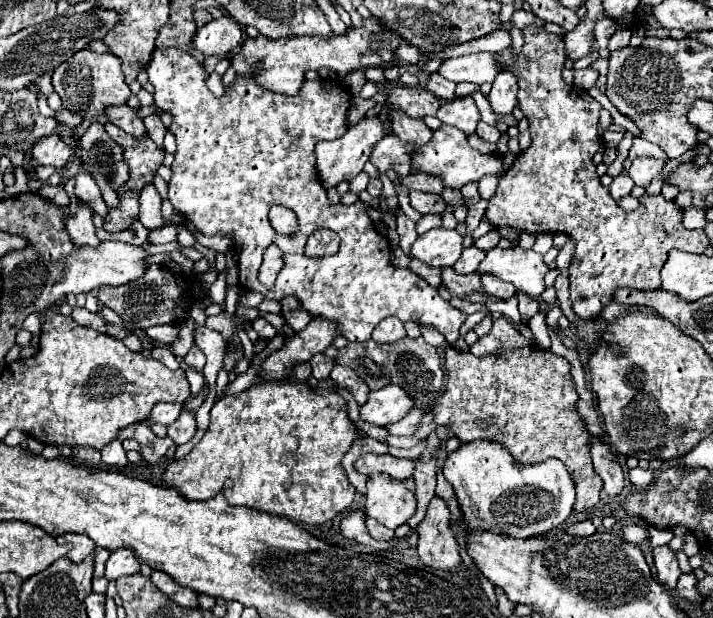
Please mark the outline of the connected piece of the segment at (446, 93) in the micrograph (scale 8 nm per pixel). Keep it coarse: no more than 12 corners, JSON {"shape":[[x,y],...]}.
{"shape":[[431,74],[427,88],[441,100],[455,98],[455,82]]}

